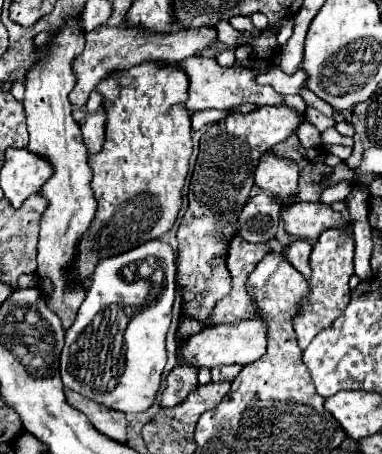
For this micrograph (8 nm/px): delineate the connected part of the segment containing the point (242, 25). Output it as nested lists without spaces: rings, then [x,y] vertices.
[[[235,16],[229,20],[233,28],[238,31],[248,31],[252,36],[260,36],[260,30],[252,25],[251,19],[244,16]]]

